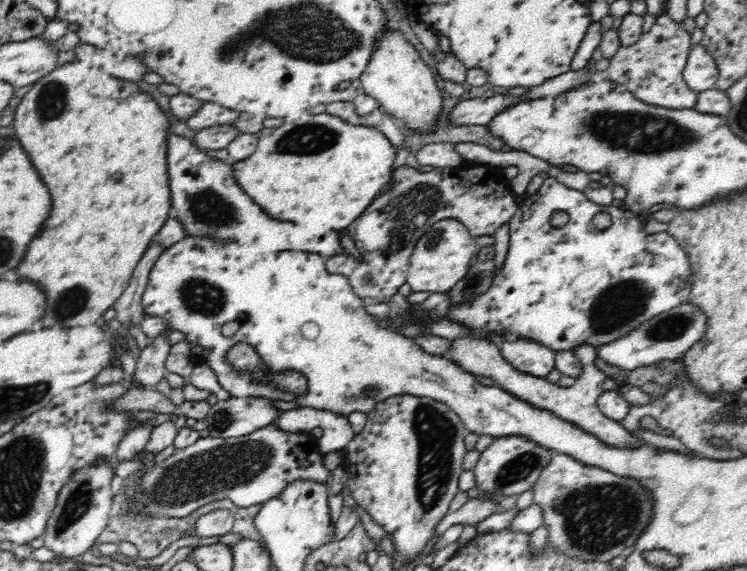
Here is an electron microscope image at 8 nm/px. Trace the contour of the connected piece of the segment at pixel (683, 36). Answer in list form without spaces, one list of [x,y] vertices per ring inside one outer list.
[[[666,14],[656,17],[655,23],[647,33],[632,46],[620,47],[616,54],[609,59],[605,72],[610,80],[626,85],[636,98],[664,108],[690,109],[693,108],[697,92],[690,90],[683,79],[690,48],[690,36]]]

